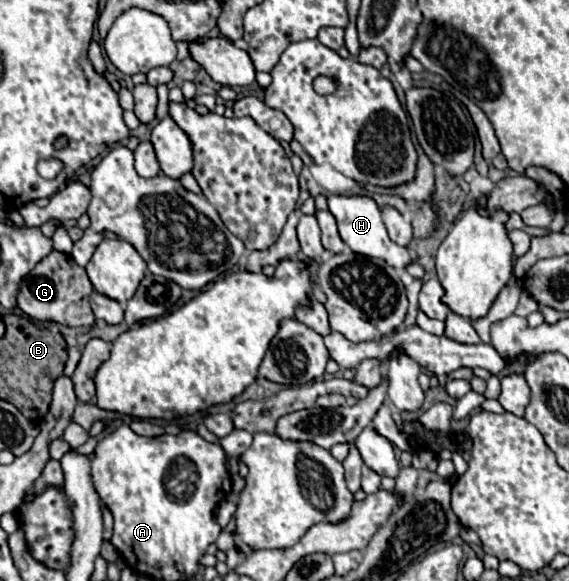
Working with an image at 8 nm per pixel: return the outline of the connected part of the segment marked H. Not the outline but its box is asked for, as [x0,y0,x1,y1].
[328,196,418,270]

